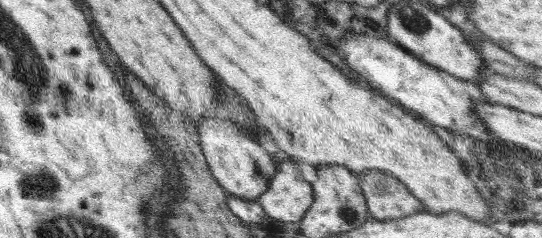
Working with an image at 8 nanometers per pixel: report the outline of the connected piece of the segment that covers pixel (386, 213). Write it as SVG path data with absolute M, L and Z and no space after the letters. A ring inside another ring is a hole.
M367 170L358 174L368 212L376 220L393 220L423 211L424 205L391 173Z

